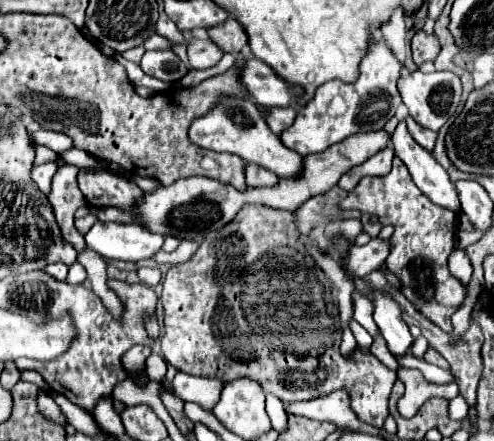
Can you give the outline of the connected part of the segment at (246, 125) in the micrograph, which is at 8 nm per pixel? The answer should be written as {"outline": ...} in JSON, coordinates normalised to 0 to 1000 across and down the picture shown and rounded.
{"outline":[[[476,220],[451,224],[439,238],[439,247],[431,247],[415,265],[391,274],[391,283],[383,293],[383,311],[395,329],[403,329],[411,338],[476,347],[476,351],[492,356],[500,370],[528,374],[573,406],[601,406],[613,392],[613,356],[605,356],[605,347],[597,347],[593,338],[577,333],[573,320],[549,302],[549,293],[532,274],[528,256],[520,252],[516,234],[508,234],[504,224],[476,224]]]}

